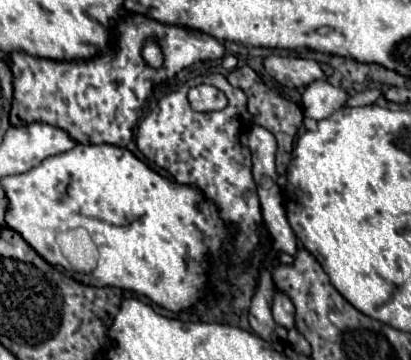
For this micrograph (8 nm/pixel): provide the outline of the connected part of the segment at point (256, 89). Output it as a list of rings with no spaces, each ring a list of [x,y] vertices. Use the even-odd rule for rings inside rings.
[[[239,67],[239,69],[233,69],[231,73],[227,73],[227,79],[233,87],[239,87],[245,91],[245,95],[249,97],[249,113],[253,115],[253,121],[261,127],[265,127],[267,131],[271,131],[279,143],[279,149],[277,149],[277,173],[283,175],[289,167],[289,161],[291,161],[291,151],[293,151],[293,145],[295,145],[295,137],[301,129],[301,123],[303,123],[303,111],[297,103],[291,103],[287,99],[283,99],[281,95],[277,95],[275,91],[271,91],[263,81],[261,77],[251,69],[251,67]]]

